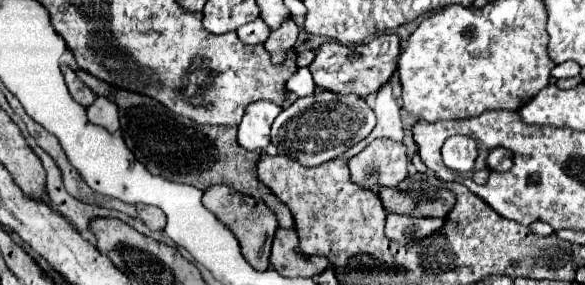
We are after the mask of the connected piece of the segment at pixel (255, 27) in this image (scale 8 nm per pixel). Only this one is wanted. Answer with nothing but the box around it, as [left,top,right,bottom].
[236,17,270,45]

